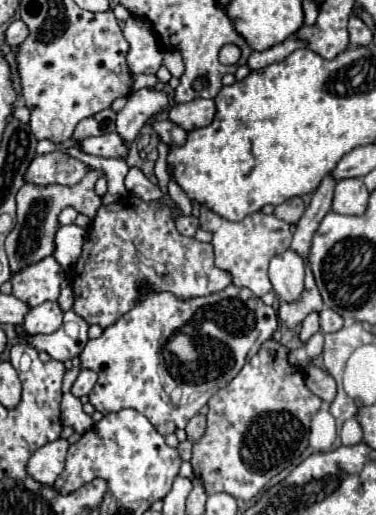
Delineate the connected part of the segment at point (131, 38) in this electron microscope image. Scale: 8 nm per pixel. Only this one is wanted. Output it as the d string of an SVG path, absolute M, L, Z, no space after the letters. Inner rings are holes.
M129 17L123 27L123 35L129 43L127 65L133 75L157 73L163 63L163 51L157 45L157 37L145 19Z

